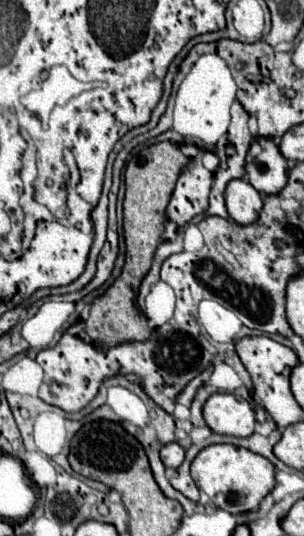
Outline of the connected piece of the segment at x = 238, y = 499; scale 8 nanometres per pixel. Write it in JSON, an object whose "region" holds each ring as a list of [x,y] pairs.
{"region":[[[232,444],[206,446],[192,460],[190,470],[196,486],[208,494],[214,506],[230,514],[256,512],[262,498],[274,488],[274,464],[248,448],[236,448]]]}

